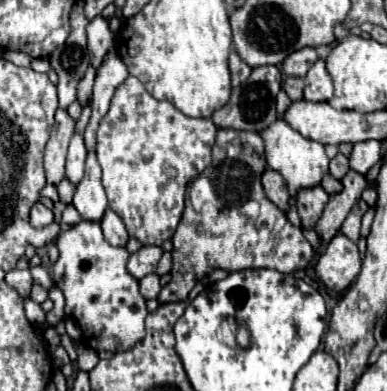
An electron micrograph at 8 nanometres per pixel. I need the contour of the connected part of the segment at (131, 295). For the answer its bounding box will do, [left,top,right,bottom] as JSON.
[52,221,148,351]

